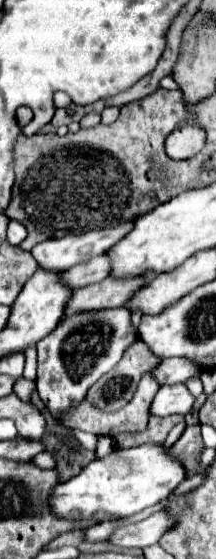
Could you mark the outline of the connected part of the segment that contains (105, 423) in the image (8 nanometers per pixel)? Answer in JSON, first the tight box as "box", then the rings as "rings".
{"box":[61,371,159,437],"rings":[[[151,371],[145,373],[145,377],[141,377],[141,385],[137,387],[137,393],[133,395],[133,399],[117,413],[101,413],[101,409],[97,409],[97,405],[93,405],[87,397],[83,397],[81,403],[77,403],[73,409],[69,409],[67,413],[61,415],[61,423],[67,427],[79,427],[81,431],[93,433],[93,435],[107,435],[107,437],[115,437],[119,433],[139,433],[147,427],[147,419],[149,419],[149,407],[153,403],[153,397],[159,389],[159,383],[153,379]]]}

